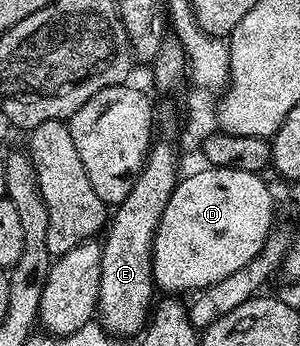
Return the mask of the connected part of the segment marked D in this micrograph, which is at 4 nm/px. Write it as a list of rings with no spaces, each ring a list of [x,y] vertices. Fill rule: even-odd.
[[[203,166],[200,172],[186,176],[176,183],[169,198],[169,206],[165,206],[161,214],[159,229],[155,232],[155,245],[151,251],[154,287],[164,288],[167,294],[202,290],[213,286],[213,282],[221,282],[221,278],[229,278],[229,274],[237,274],[241,266],[245,266],[263,249],[263,244],[273,231],[271,192],[260,173]]]

